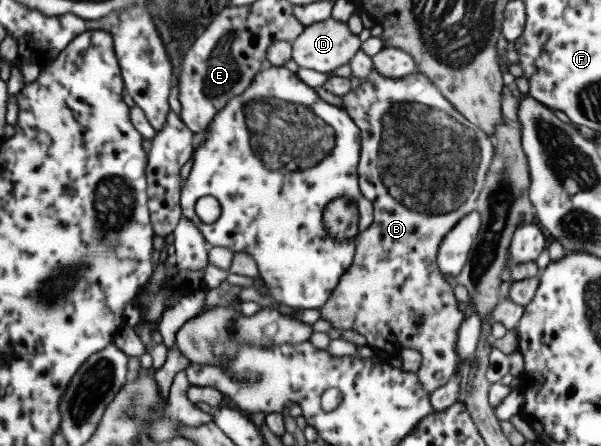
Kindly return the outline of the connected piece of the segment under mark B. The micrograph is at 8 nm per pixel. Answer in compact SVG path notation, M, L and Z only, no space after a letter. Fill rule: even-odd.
M375 67L366 76L364 83L359 85L355 91L350 90L347 95L342 96L341 108L349 113L351 120L360 129L361 149L360 160L358 162L359 189L361 195L371 201L374 206L374 219L371 226L360 232L357 236L357 250L355 250L353 264L343 274L340 283L335 287L327 302L319 308L321 318L329 320L333 324L333 329L357 330L367 339L367 344L377 348L377 355L384 358L391 358L399 355L400 350L404 348L417 349L421 352L423 360L419 370L416 372L421 386L427 390L427 394L435 392L452 379L455 370L457 370L458 356L455 352L456 340L459 327L466 315L459 311L451 284L445 281L443 274L439 272L437 258L439 246L442 238L462 219L464 215L476 210L476 200L483 189L489 165L495 154L495 146L489 135L486 135L481 128L466 120L461 113L439 92L439 89L421 72L413 73L403 78L383 76ZM453 210L455 212L455 221L450 219ZM417 318L423 318L421 323L417 323Z

